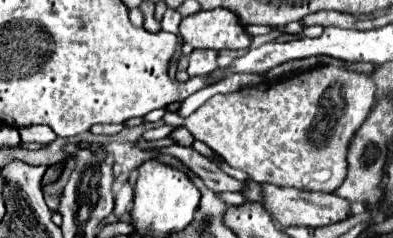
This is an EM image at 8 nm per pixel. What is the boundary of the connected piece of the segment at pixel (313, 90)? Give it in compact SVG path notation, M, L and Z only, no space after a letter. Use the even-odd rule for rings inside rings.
M329 64L295 72L277 78L275 82L265 82L245 90L265 90L265 98L245 98L241 92L217 94L199 106L191 116L181 118L179 114L169 112L163 122L171 126L185 126L195 140L205 142L209 148L221 154L231 168L247 172L259 184L293 186L331 194L347 176L347 146L375 102L375 82L367 74Z

